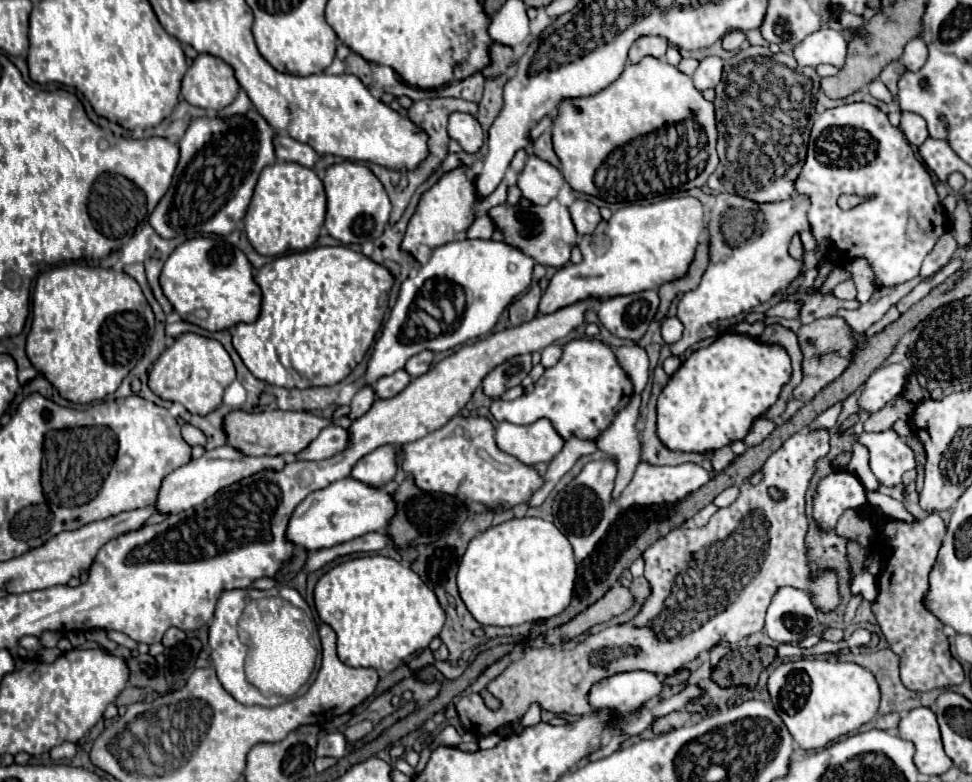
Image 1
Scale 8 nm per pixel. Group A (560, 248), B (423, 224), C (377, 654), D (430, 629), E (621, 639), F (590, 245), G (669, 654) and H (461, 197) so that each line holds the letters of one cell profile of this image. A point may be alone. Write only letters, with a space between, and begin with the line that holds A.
A
B H
C D
E G
F

